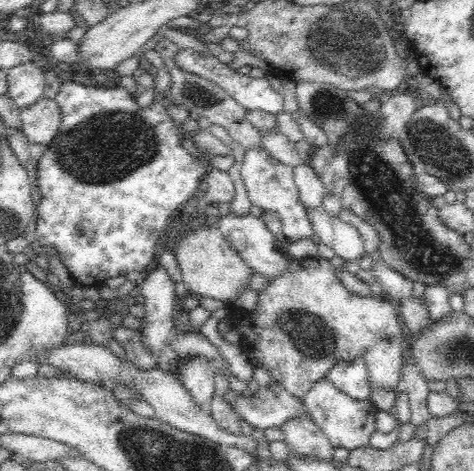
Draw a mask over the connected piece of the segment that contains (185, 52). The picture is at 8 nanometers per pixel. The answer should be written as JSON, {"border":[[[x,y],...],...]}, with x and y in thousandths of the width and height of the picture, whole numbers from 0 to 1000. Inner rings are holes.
{"border":[[[380,104],[369,117],[371,136],[390,151],[403,151],[411,159],[424,159],[432,168],[443,168],[462,178],[462,185],[483,195],[492,210],[517,229],[517,234],[551,234],[555,238],[584,242],[597,234],[599,208],[593,195],[580,195],[563,166],[534,166],[527,159],[513,159],[500,146],[466,134],[466,127],[454,119],[437,117],[430,121],[407,104]]]}

